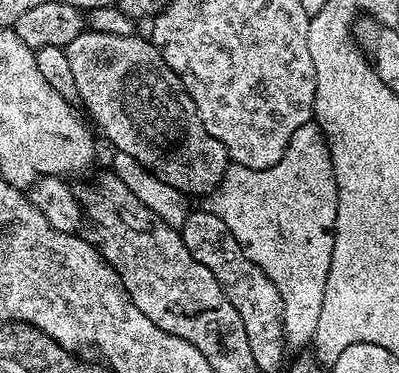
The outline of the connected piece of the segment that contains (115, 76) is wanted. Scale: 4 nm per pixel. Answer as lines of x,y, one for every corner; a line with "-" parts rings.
89,29
74,36
64,51
74,72
76,98
84,101
87,117
94,126
96,121
95,129
112,141
114,149
157,174
166,185
184,194
207,196
229,168
226,148
206,132
194,100
155,44
140,37
139,33
114,36

